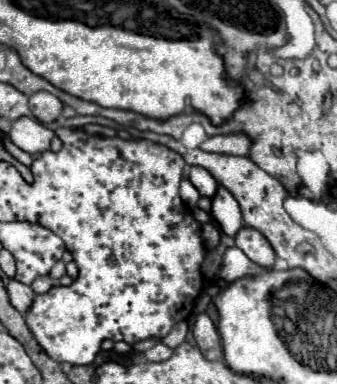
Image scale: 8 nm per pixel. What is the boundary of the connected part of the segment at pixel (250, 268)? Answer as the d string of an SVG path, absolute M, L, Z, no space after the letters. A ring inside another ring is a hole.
M230 247L224 253L222 259L222 267L218 271L218 277L226 279L226 281L236 281L240 277L248 277L248 275L260 275L264 271L264 267L250 263L250 259L238 249L238 247Z

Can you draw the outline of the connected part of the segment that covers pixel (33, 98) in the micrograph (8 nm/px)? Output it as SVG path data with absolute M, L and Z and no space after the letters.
M38 91L38 93L30 95L30 109L40 123L52 123L62 113L62 103L58 97L54 97L46 91Z

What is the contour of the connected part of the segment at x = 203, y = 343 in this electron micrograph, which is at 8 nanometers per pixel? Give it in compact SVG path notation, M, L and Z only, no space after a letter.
M206 313L196 315L194 321L194 329L192 335L202 351L202 355L210 361L220 361L222 359L222 343L220 343L220 335L212 323L212 319Z

